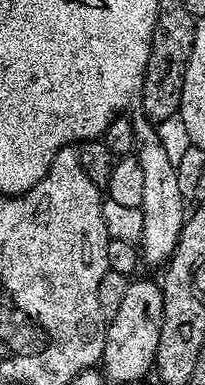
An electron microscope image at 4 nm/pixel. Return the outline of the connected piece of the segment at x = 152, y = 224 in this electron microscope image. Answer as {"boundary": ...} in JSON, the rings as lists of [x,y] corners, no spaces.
{"boundary":[[[133,115],[131,121],[136,127],[136,143],[138,145],[138,159],[142,166],[142,174],[146,174],[146,182],[150,185],[150,211],[144,217],[142,226],[142,240],[138,248],[143,259],[152,264],[167,261],[176,249],[180,232],[184,228],[186,198],[182,190],[178,190],[178,174],[173,156],[167,152],[167,146],[160,140],[157,129],[153,127],[147,116]]]}

